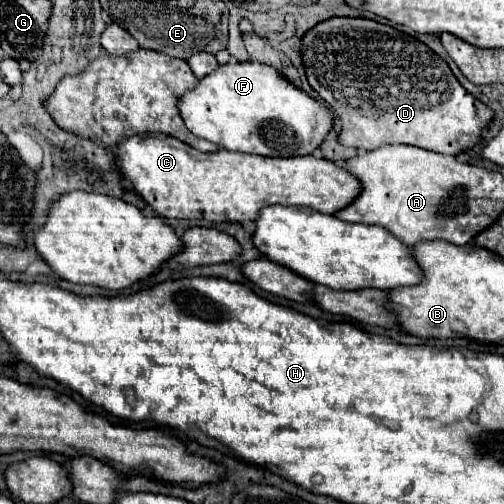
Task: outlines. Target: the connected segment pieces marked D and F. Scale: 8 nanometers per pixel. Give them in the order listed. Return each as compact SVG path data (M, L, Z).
M330 18L330 20L324 20L304 36L304 40L302 40L302 60L304 60L304 66L306 66L306 76L308 76L310 86L322 96L322 100L332 108L332 112L342 122L338 142L344 144L344 146L374 150L378 146L388 146L388 144L410 144L410 146L418 146L418 148L424 148L424 150L458 156L462 152L472 150L480 142L482 130L494 118L494 110L490 110L478 98L474 98L470 92L466 92L466 88L456 80L456 76L452 74L448 64L436 52L432 52L424 42L416 40L414 36L410 36L410 34L406 34L406 32L394 28L394 26L386 26L386 24L380 24L380 22L374 22L374 20L364 20L364 18Z
M228 62L218 66L212 74L204 76L200 84L180 98L180 114L184 118L186 128L204 140L210 140L226 150L260 154L260 156L306 156L312 154L328 132L334 126L332 112L306 92L298 90L290 84L276 68L260 64L260 62Z

